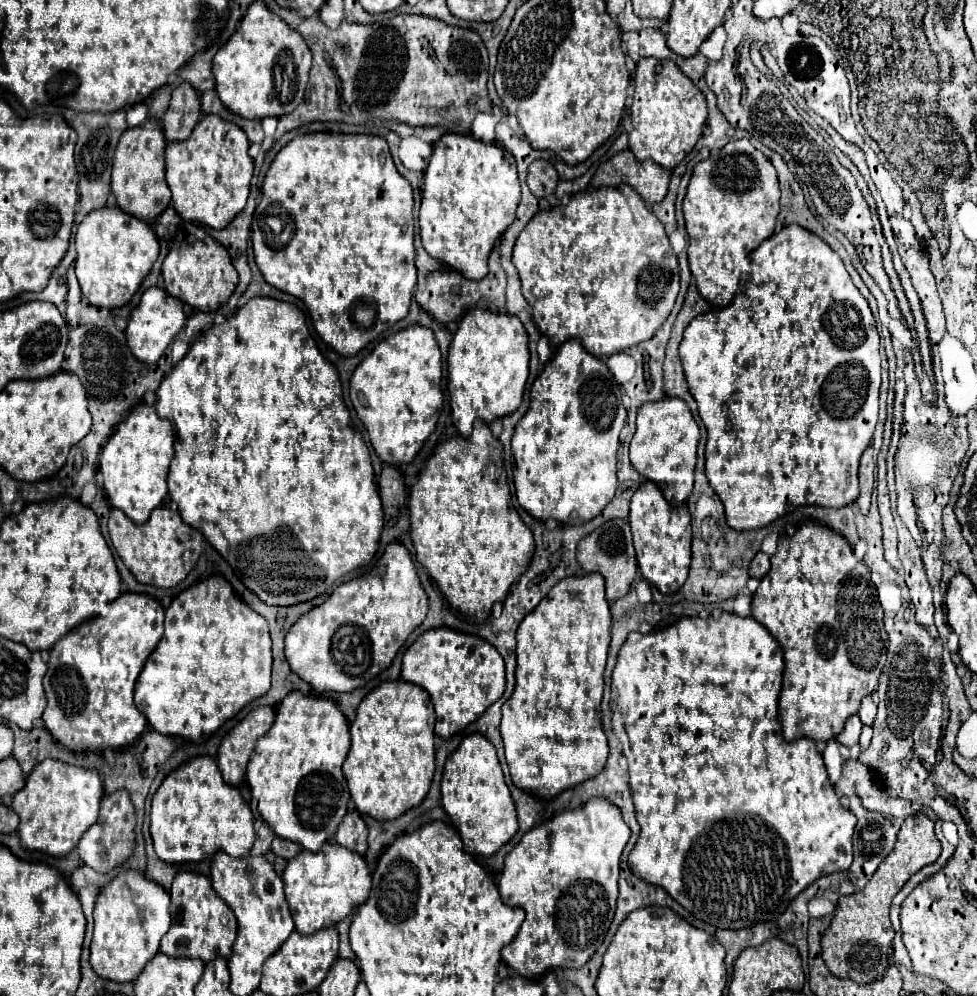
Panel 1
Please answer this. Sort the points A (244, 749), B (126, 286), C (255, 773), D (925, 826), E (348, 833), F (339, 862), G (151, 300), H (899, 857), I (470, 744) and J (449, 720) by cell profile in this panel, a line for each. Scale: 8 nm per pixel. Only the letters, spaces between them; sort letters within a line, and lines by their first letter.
A
B
C
D H
E
F
G
I
J

